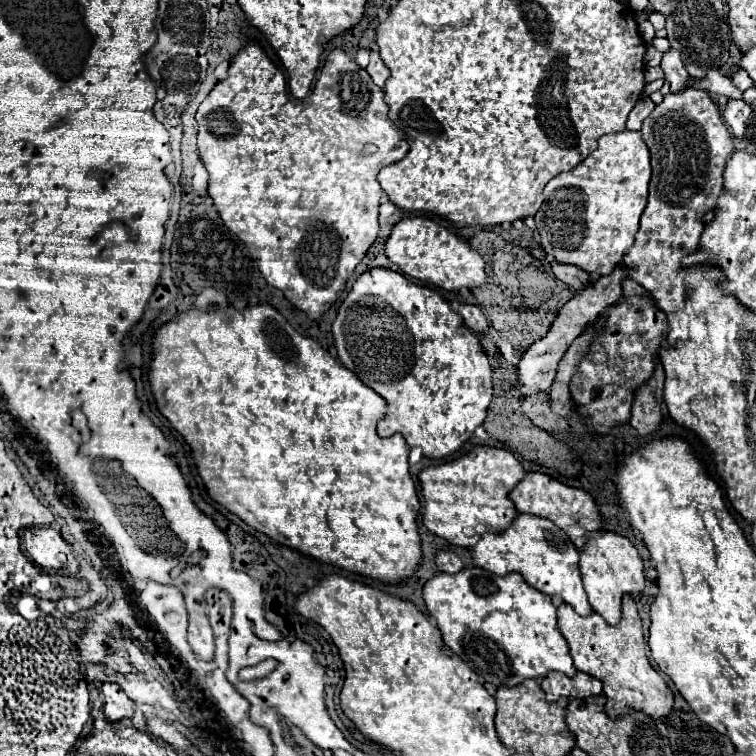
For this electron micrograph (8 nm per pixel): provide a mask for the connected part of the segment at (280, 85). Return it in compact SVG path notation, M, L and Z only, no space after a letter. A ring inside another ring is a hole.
M252 40L242 50L238 50L234 54L234 58L230 60L228 76L224 80L220 80L212 88L212 92L206 96L206 100L200 104L200 108L196 112L196 122L198 122L200 158L204 160L206 170L210 174L208 194L212 196L214 208L218 210L224 226L248 246L250 256L258 262L258 268L264 274L268 284L282 290L284 296L298 310L306 312L310 318L320 318L330 308L330 304L336 302L338 296L344 292L346 282L352 276L354 268L358 266L358 262L364 258L364 254L368 252L368 248L372 246L372 242L378 236L378 208L380 208L382 188L380 188L376 176L378 176L380 168L404 158L404 154L408 152L408 142L406 142L404 132L394 122L390 122L390 118L388 118L388 106L384 102L384 90L376 88L370 74L364 68L360 68L342 48L334 48L328 54L328 58L326 58L326 62L324 62L324 66L316 78L312 94L308 94L304 100L296 100L286 90L286 78L284 78L282 70L268 58L268 54L260 46L260 42Z

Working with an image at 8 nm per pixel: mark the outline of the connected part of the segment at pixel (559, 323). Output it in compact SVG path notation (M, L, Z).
M614 268L612 274L598 278L590 288L584 288L580 294L576 294L568 304L562 306L560 316L554 320L552 328L548 330L548 334L544 338L540 338L538 342L534 342L522 356L520 362L516 366L516 374L518 374L518 382L522 386L528 388L538 388L538 390L548 390L554 382L556 376L556 368L558 362L562 360L566 348L570 346L570 342L584 330L584 326L588 326L588 322L594 322L594 318L610 304L614 304L620 298L620 282L626 278L626 270L622 268Z

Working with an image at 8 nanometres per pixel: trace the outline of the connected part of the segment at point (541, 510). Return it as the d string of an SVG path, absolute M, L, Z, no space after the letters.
M526 472L524 480L520 480L508 496L514 502L518 512L528 512L528 514L536 514L536 516L544 516L544 518L552 520L560 530L564 530L568 534L568 538L572 542L578 542L582 536L582 546L586 542L586 538L584 538L586 532L602 528L602 518L588 492L566 486L560 480L556 480L544 472Z

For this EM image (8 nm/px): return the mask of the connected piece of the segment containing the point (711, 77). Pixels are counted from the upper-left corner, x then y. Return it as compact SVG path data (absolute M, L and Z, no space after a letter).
M710 70L704 78L690 78L688 84L706 90L710 94L726 94L728 98L742 98L742 92L732 84L732 80L722 76L718 70Z

